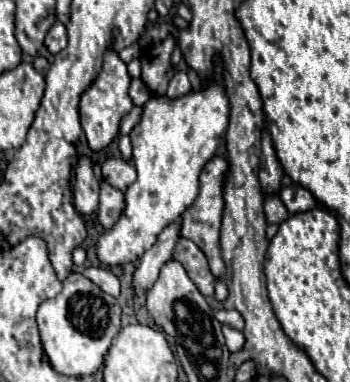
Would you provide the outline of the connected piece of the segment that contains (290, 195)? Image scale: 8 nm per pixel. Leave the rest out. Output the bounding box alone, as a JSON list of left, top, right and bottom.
[279,185,317,213]

